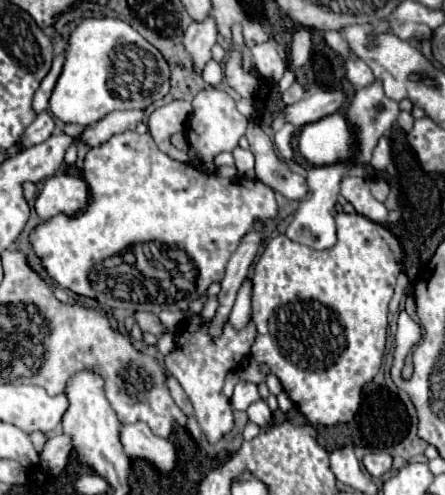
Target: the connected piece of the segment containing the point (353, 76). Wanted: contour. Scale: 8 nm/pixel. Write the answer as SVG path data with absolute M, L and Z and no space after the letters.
M346 59L346 79L356 87L364 87L364 85L370 85L374 81L374 75L372 75L372 69L368 69L368 65L360 59Z

